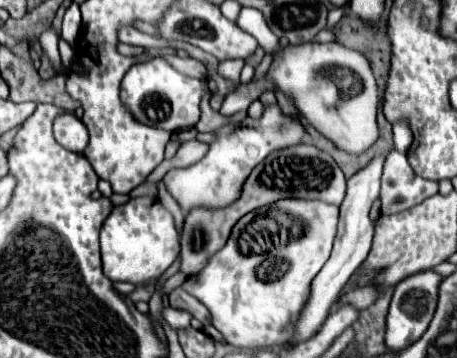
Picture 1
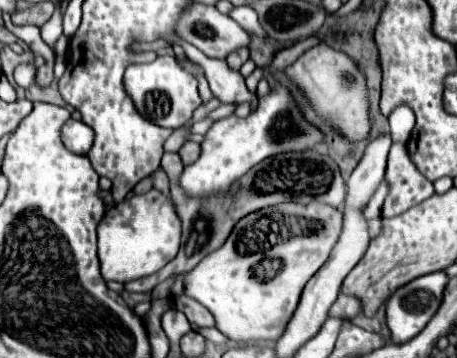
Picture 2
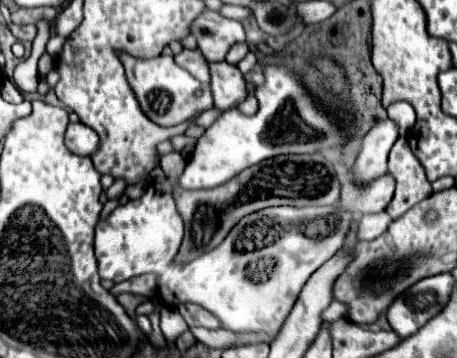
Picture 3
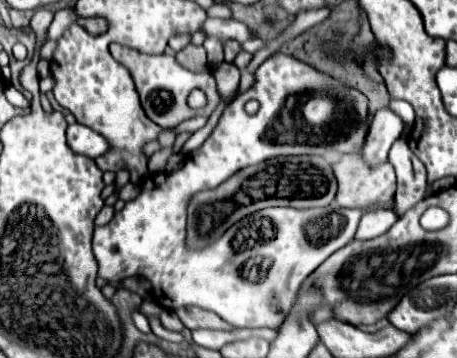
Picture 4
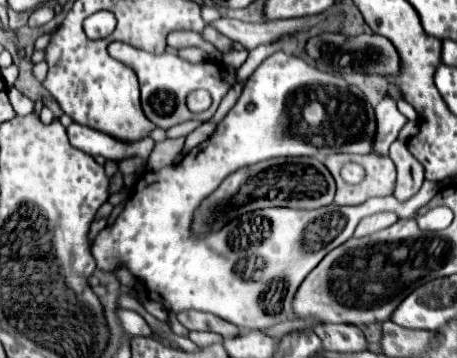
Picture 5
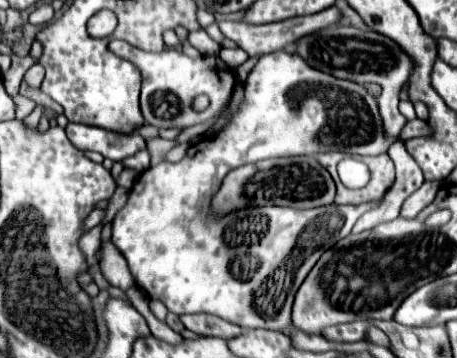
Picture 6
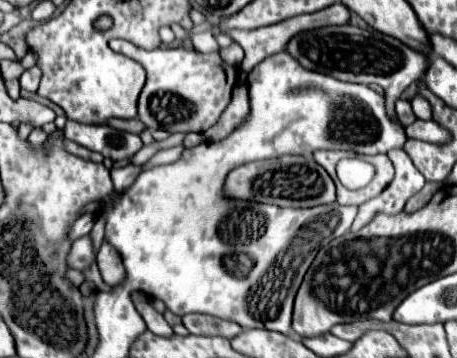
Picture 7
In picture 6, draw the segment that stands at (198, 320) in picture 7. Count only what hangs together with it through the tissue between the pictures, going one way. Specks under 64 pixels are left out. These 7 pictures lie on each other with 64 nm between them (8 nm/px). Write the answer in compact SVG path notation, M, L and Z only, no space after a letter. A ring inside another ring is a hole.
M186 314L186 316L180 316L180 320L188 330L200 336L218 336L218 338L230 340L242 334L240 326L212 314Z

